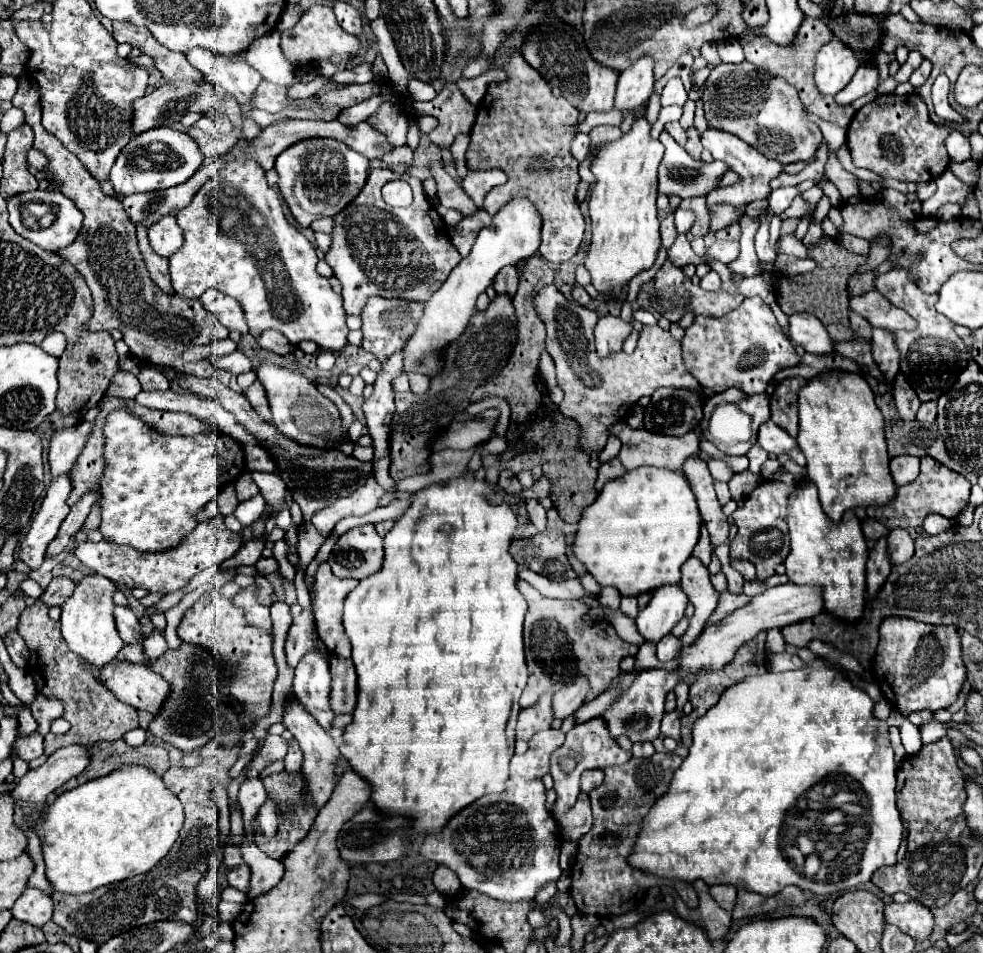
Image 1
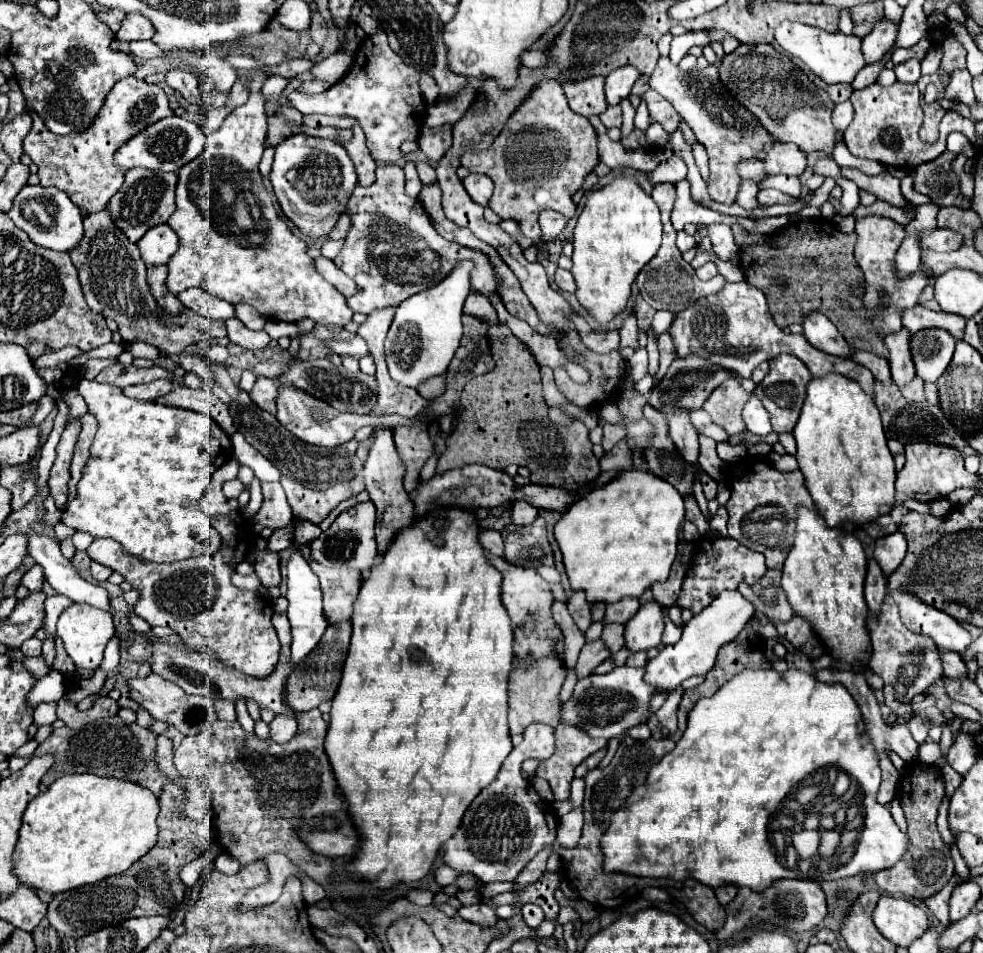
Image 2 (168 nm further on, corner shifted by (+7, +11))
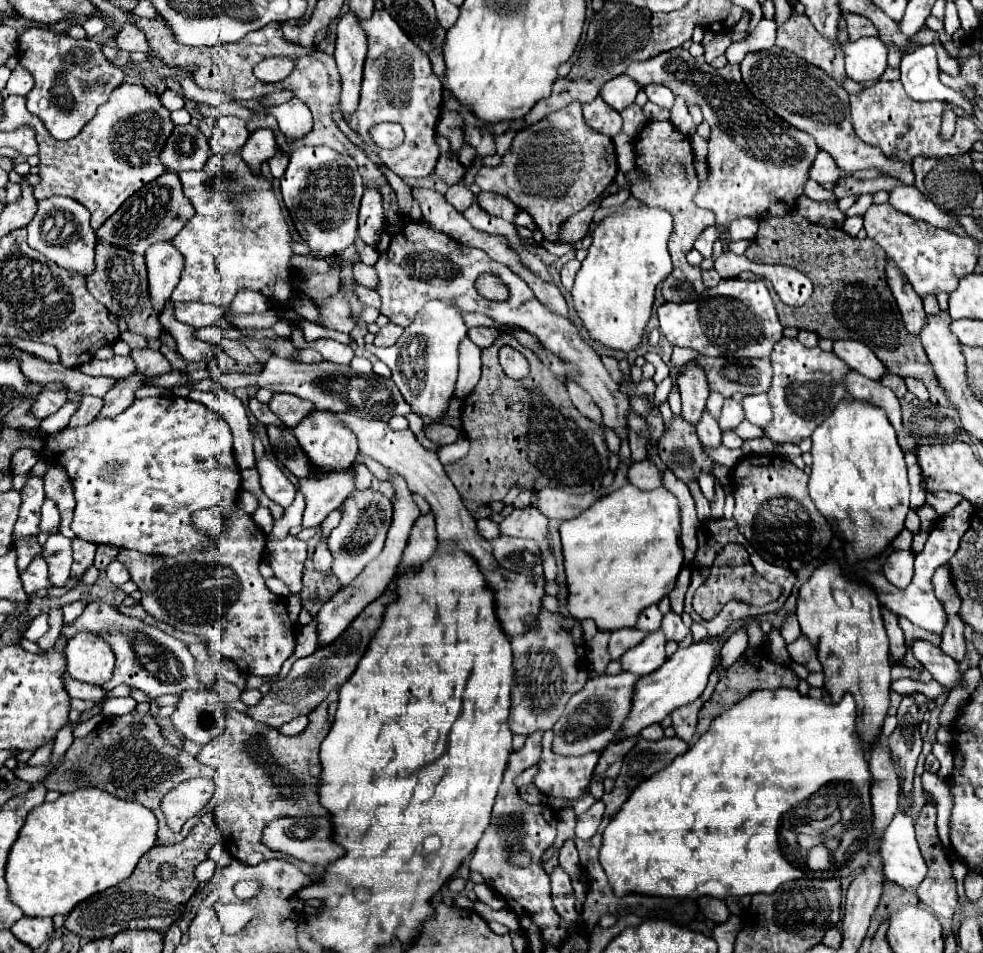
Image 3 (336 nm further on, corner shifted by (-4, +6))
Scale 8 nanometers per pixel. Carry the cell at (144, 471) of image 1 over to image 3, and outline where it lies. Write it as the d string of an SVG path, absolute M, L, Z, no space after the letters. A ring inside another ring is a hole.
M170 395L170 399L136 399L126 411L112 419L94 419L86 427L62 429L62 433L50 435L44 455L48 461L56 455L56 461L66 467L74 483L74 535L96 545L114 545L118 549L136 549L144 555L162 557L204 553L210 551L216 541L194 525L194 511L218 507L222 519L228 519L230 511L236 509L240 469L232 453L230 427L222 423L214 411L192 399L176 395Z

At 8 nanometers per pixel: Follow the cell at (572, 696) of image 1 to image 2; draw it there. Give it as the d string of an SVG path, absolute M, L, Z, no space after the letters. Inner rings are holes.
M599 638L599 640L593 640L593 642L587 642L579 654L579 660L577 660L577 666L573 668L579 678L583 676L589 676L593 672L593 668L597 668L601 662L605 662L609 658L609 650L605 646L605 642Z

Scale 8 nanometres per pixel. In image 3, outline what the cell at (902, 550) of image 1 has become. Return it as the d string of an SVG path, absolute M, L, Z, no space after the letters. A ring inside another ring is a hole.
M892 551L884 563L886 579L896 587L906 587L914 575L914 553L912 551Z

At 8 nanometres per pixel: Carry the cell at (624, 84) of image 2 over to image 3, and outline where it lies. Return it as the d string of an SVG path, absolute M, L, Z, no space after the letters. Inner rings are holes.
M618 75L610 83L606 83L606 87L602 87L600 97L616 111L622 111L634 103L638 91L640 87L630 75Z

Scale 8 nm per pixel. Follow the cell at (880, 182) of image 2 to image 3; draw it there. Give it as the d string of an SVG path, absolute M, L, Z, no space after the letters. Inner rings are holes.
M900 185L900 187L894 187L890 191L890 199L888 203L914 217L914 219L920 219L920 221L926 221L934 227L940 227L940 229L950 229L950 231L958 231L958 233L964 233L964 229L960 225L956 225L952 221L950 215L946 215L944 211L940 211L934 203L930 203L930 199L926 199L916 187L908 187L908 185Z

